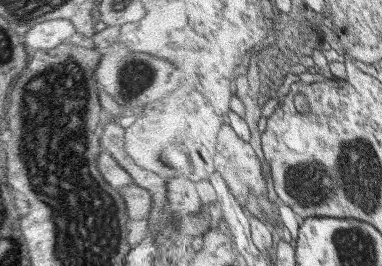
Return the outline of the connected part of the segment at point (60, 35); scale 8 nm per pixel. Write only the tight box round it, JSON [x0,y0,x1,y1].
[21,19,75,52]

